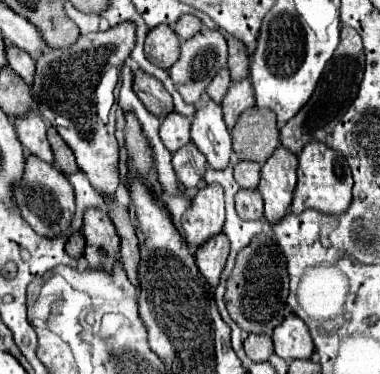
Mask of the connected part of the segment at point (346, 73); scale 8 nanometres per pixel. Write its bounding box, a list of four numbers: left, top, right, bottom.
[280,26,364,154]

